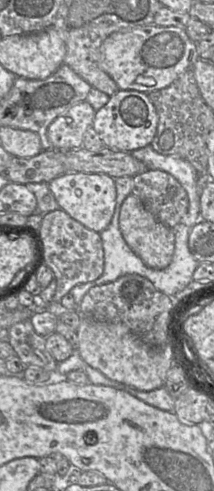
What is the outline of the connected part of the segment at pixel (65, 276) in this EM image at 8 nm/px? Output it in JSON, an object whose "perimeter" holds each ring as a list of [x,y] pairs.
{"perimeter":[[[58,209],[43,214],[41,226],[36,230],[42,248],[42,264],[51,268],[56,280],[56,291],[49,307],[55,307],[58,311],[58,304],[62,297],[68,294],[78,284],[92,282],[98,279],[104,270],[104,251],[100,233],[90,230],[81,223],[69,216],[64,210]]]}

